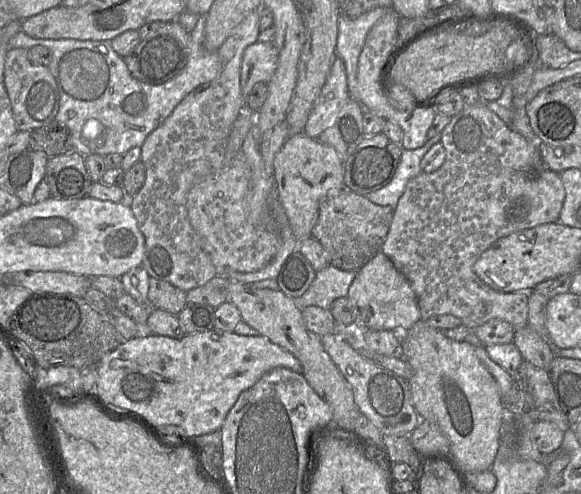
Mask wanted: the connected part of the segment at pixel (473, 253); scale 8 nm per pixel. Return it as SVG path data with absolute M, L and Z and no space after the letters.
M484 101L474 105L466 105L464 109L456 114L441 133L441 142L446 151L443 165L434 172L423 172L411 178L400 197L394 210L393 219L382 245L381 251L392 261L394 266L406 277L416 294L420 309L420 316L428 320L434 315L450 314L458 317L463 324L469 328L476 328L491 319L501 319L510 323L514 331L528 325L528 293L527 292L499 292L487 286L474 272L473 266L481 254L500 238L514 232L533 228L541 224L559 222L560 213L565 199L565 188L558 173L550 170L544 164L541 155L534 144L526 140L522 135L507 125L499 116L493 112Z

